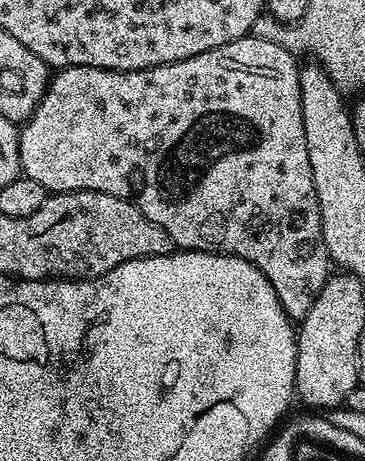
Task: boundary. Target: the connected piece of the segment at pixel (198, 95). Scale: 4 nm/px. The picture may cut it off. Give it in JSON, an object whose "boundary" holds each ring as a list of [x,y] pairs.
{"boundary":[[[246,37],[239,41],[231,41],[227,45],[219,45],[215,49],[207,49],[207,53],[199,53],[195,57],[187,57],[183,61],[164,63],[158,67],[148,67],[142,71],[105,71],[102,67],[63,67],[50,78],[49,85],[45,89],[45,95],[39,101],[37,108],[31,112],[29,118],[20,124],[19,130],[19,157],[21,158],[21,170],[31,181],[39,181],[39,185],[45,187],[46,192],[60,193],[62,191],[98,191],[99,193],[111,193],[120,199],[130,199],[147,217],[147,221],[155,221],[167,237],[171,237],[174,248],[182,251],[210,251],[216,255],[234,255],[251,261],[271,281],[283,309],[288,313],[290,320],[300,321],[307,317],[307,309],[315,305],[315,297],[319,297],[319,289],[329,280],[331,274],[331,260],[327,253],[327,245],[323,241],[323,229],[321,228],[321,210],[319,209],[319,197],[315,189],[315,181],[311,173],[311,157],[307,149],[307,133],[303,133],[303,105],[301,104],[301,89],[299,87],[299,63],[296,63],[294,52],[288,47],[282,47],[280,43],[269,39],[253,39]]]}

